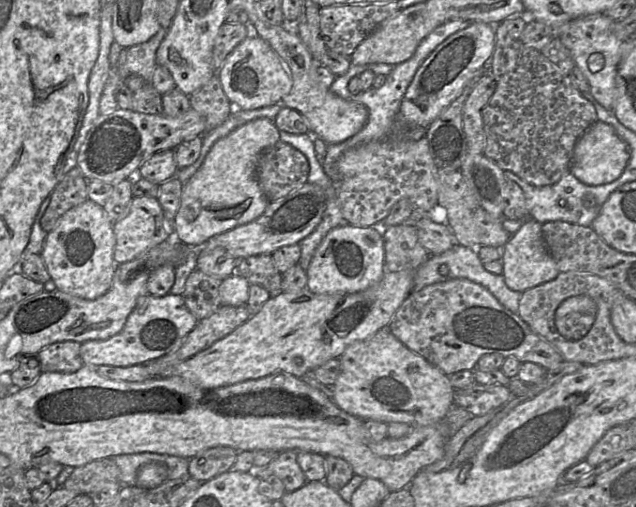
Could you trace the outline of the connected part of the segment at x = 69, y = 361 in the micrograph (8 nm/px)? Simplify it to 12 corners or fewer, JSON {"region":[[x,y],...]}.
{"region":[[50,344],[36,356],[42,372],[72,373],[84,365],[81,344]]}

